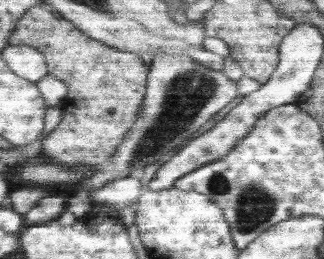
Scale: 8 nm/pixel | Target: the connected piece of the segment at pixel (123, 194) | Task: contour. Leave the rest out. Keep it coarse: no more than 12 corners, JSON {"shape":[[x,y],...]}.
{"shape":[[133,177],[103,184],[90,199],[116,210],[134,206],[144,188]]}

